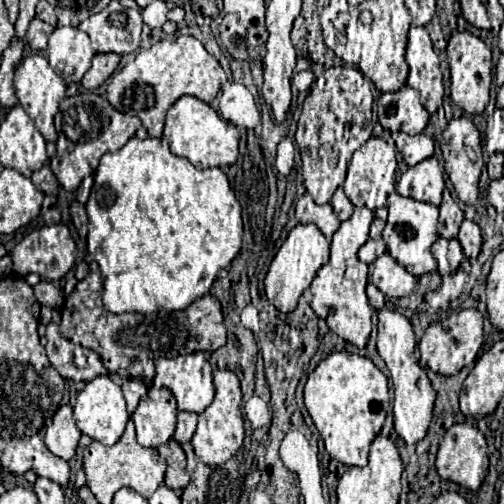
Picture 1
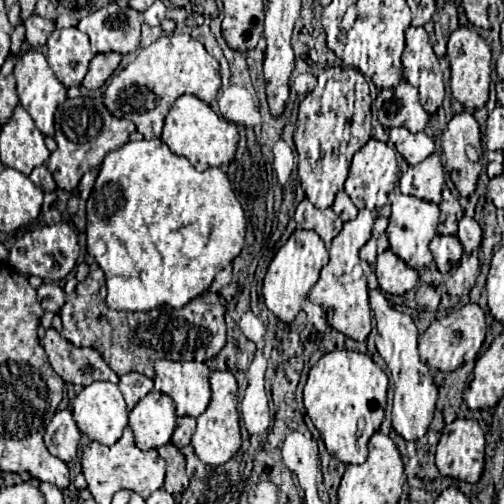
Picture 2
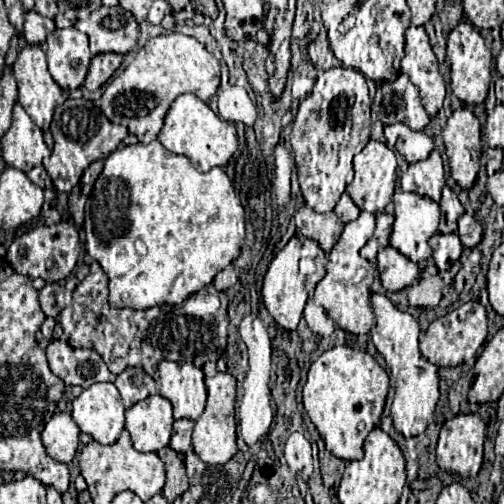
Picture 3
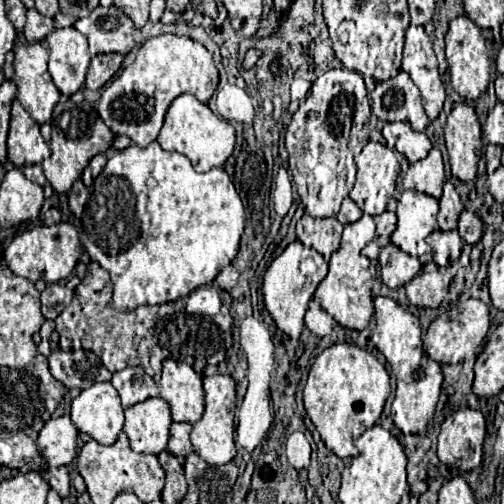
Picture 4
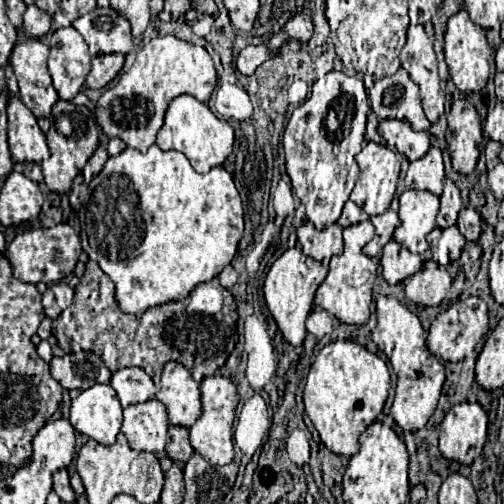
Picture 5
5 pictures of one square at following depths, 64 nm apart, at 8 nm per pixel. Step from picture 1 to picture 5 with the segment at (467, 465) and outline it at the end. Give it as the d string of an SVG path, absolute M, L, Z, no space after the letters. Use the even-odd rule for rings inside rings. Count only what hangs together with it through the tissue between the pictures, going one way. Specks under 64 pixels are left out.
M478 402L454 404L440 424L440 452L448 460L472 464L486 442L488 416Z

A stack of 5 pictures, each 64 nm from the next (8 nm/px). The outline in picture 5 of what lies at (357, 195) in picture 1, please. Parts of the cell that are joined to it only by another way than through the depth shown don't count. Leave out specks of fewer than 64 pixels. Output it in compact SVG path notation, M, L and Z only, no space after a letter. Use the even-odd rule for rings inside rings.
M368 142L356 156L360 166L360 178L350 194L368 216L384 214L396 192L396 182L400 174L400 158L386 146Z

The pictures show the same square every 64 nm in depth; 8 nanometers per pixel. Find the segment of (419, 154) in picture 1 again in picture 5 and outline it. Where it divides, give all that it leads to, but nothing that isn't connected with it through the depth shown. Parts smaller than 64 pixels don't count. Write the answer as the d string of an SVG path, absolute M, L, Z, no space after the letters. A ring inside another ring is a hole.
M385 119L379 123L378 132L386 141L388 148L389 142L394 142L394 148L400 154L404 154L408 160L422 158L430 148L428 134L426 132L414 132L406 121Z

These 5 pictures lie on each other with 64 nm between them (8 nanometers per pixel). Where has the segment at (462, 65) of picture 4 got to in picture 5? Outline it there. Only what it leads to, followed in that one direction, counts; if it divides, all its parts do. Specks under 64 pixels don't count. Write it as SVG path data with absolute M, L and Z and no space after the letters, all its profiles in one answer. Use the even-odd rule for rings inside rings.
M466 8L458 10L454 16L448 18L448 28L446 28L446 42L444 42L444 52L446 52L446 64L448 64L448 72L456 84L456 88L464 94L472 94L478 92L486 86L488 76L490 76L490 56L492 56L492 48L486 40L486 32L476 26L470 18Z

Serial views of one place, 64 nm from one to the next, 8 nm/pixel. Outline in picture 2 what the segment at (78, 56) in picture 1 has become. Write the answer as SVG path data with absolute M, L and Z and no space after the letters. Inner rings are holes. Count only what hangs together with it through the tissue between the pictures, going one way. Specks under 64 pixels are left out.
M62 28L54 30L48 36L46 46L48 46L46 58L54 76L66 88L80 86L92 60L88 36L78 28Z

